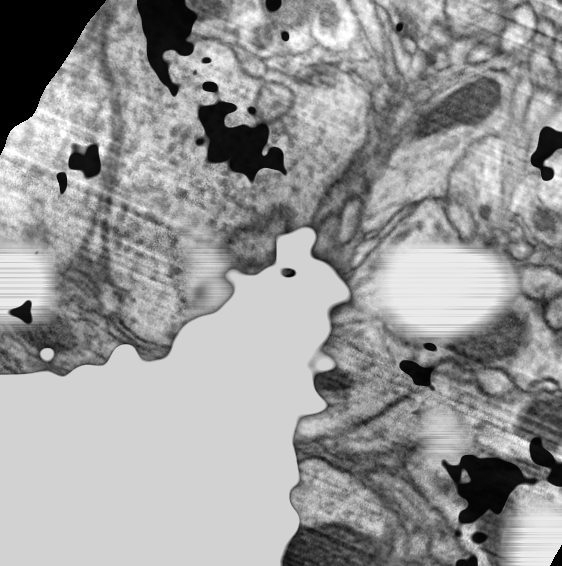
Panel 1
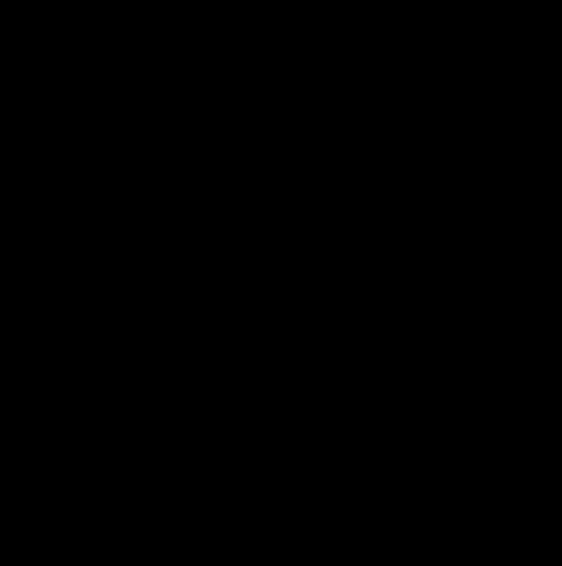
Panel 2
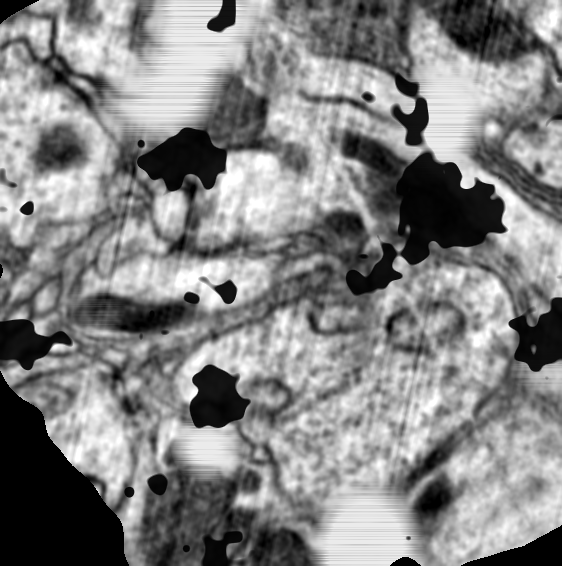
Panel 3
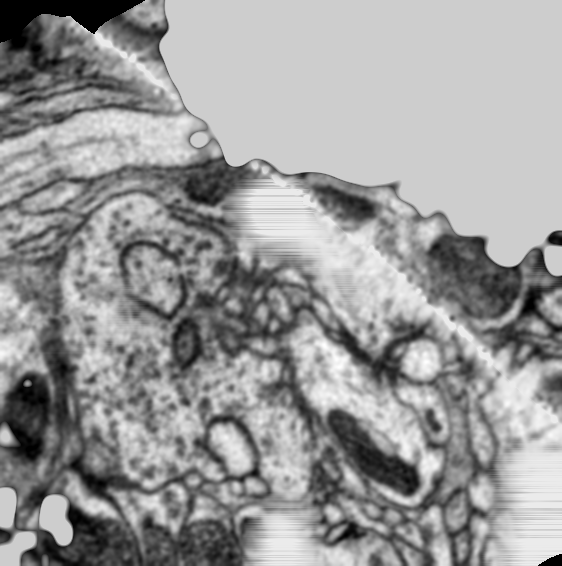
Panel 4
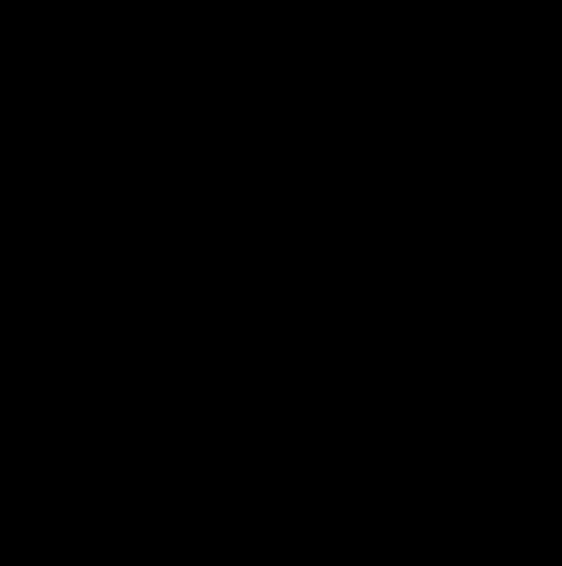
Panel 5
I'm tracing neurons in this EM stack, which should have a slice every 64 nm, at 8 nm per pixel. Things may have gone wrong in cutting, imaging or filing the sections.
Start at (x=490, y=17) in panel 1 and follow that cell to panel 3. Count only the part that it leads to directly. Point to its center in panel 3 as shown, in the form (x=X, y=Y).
(x=45, y=398)

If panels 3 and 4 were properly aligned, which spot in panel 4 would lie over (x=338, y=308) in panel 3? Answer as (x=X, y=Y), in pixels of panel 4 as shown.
(x=232, y=323)

